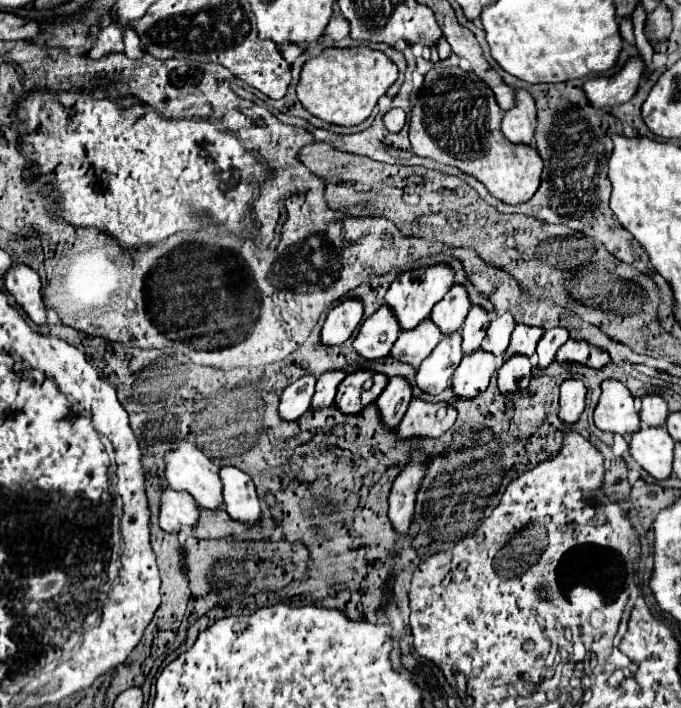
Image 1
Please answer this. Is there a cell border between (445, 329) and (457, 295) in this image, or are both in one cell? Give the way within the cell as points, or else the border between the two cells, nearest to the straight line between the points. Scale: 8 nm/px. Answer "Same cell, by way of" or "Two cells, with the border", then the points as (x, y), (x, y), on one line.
Same cell, by way of (454, 316)

